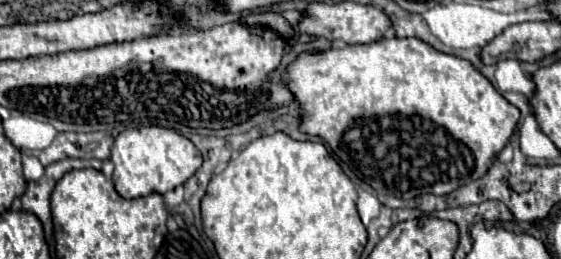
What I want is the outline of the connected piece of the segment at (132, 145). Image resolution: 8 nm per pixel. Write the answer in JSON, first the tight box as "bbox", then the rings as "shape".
{"bbox":[112,127,202,199],"shape":[[[140,127],[122,131],[112,147],[114,187],[124,199],[136,199],[150,193],[164,195],[174,187],[186,183],[202,165],[202,155],[194,143],[180,133],[166,127]]]}

